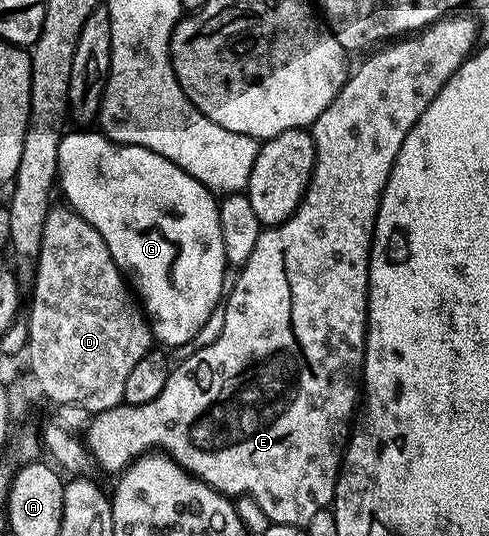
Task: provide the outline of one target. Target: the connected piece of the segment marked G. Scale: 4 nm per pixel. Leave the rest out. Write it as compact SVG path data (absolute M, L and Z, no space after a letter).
M96 133L77 134L74 138L69 138L69 136L62 137L59 144L59 156L57 157L59 190L65 193L66 199L64 198L64 201L69 209L74 210L87 224L91 224L91 228L95 228L95 232L99 232L99 236L103 236L103 240L107 244L107 252L111 252L116 266L126 275L133 274L134 283L132 282L132 285L135 287L135 290L135 285L137 285L138 291L136 290L136 293L139 295L139 298L139 293L141 293L142 299L140 298L140 301L143 303L144 313L151 316L151 333L154 339L165 348L187 344L187 340L191 340L191 336L195 336L195 332L199 332L199 328L203 328L203 324L207 324L207 316L211 316L213 307L222 301L222 291L225 290L223 280L227 273L227 263L224 256L223 236L219 234L220 208L218 199L215 197L214 191L208 190L203 183L195 180L195 176L183 172L183 168L171 164L171 160L167 160L163 156L159 156L142 146L122 146L109 141L104 133Z

